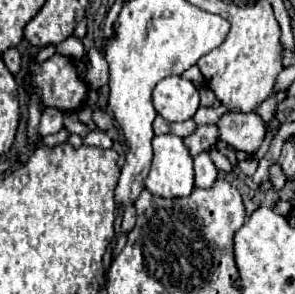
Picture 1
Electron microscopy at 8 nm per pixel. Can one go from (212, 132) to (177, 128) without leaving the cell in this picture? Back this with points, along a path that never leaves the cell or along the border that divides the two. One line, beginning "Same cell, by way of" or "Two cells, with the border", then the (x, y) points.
Two cells, with the border (183, 138), (187, 137), (188, 135), (191, 135), (196, 130), (197, 125)

